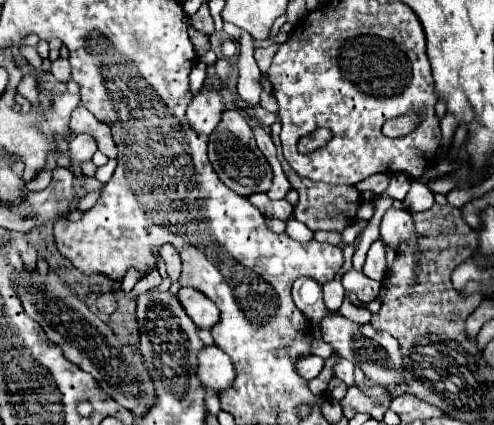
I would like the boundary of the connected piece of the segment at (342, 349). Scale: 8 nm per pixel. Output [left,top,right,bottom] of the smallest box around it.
[320,313,402,387]

